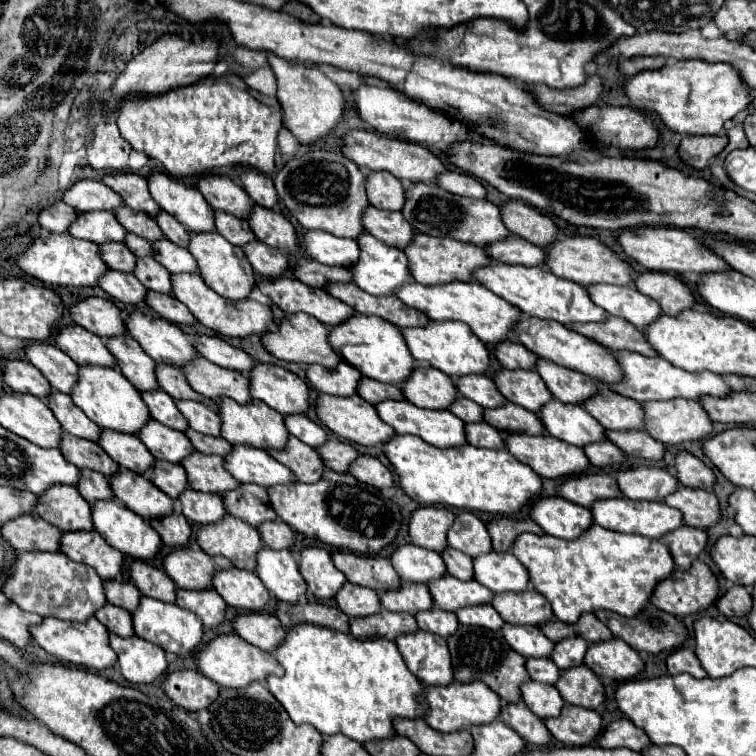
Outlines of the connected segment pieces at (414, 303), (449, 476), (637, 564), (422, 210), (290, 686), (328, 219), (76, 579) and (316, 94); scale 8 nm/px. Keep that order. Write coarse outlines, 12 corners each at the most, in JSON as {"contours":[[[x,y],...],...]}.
{"contours":[[[475,280],[403,284],[393,292],[431,320],[509,338],[521,312]],[[435,448],[383,452],[421,506],[511,516],[541,478],[505,448]],[[591,524],[521,534],[511,554],[575,624],[641,612],[675,570],[665,542]],[[405,190],[413,230],[487,246],[511,236],[487,200]],[[287,628],[269,692],[357,742],[419,718],[393,640]],[[303,152],[273,176],[303,228],[365,232],[365,174],[339,152]],[[63,552],[17,554],[1,592],[25,612],[85,622],[103,580]],[[269,54],[283,124],[311,146],[343,116],[317,66]]]}

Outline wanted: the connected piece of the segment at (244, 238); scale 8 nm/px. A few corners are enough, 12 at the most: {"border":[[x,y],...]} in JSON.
{"border":[[215,210],[215,228],[235,246],[257,240],[249,224]]}

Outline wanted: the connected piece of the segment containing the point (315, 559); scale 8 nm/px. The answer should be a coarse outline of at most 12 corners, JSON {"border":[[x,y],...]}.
{"border":[[325,548],[301,550],[299,570],[319,600],[333,598],[347,580]]}

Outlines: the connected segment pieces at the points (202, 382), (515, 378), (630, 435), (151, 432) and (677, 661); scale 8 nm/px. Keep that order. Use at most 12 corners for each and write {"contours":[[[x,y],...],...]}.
{"contours":[[[201,356],[183,364],[189,386],[205,398],[251,400],[249,380]],[[501,368],[493,382],[531,412],[553,400],[535,370]],[[605,430],[625,454],[661,460],[665,446],[641,430]],[[149,420],[137,436],[157,460],[193,452],[183,432]],[[677,648],[667,658],[669,674],[705,678],[697,656],[689,648]]]}

